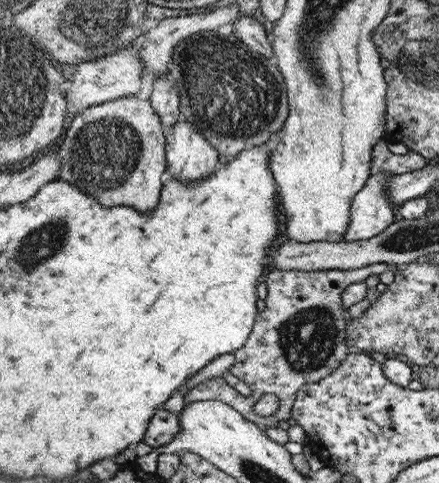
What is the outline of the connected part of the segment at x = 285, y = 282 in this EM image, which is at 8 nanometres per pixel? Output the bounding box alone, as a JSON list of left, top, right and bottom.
[183,264,390,429]

